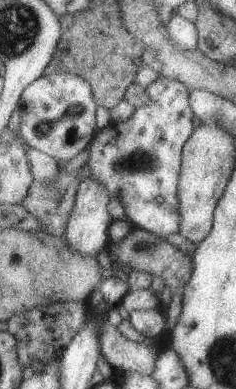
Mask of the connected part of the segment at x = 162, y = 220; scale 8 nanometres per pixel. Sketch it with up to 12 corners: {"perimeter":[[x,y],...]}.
{"perimeter":[[189,89],[96,130],[89,177],[132,227],[180,231],[176,182],[194,131]]}

